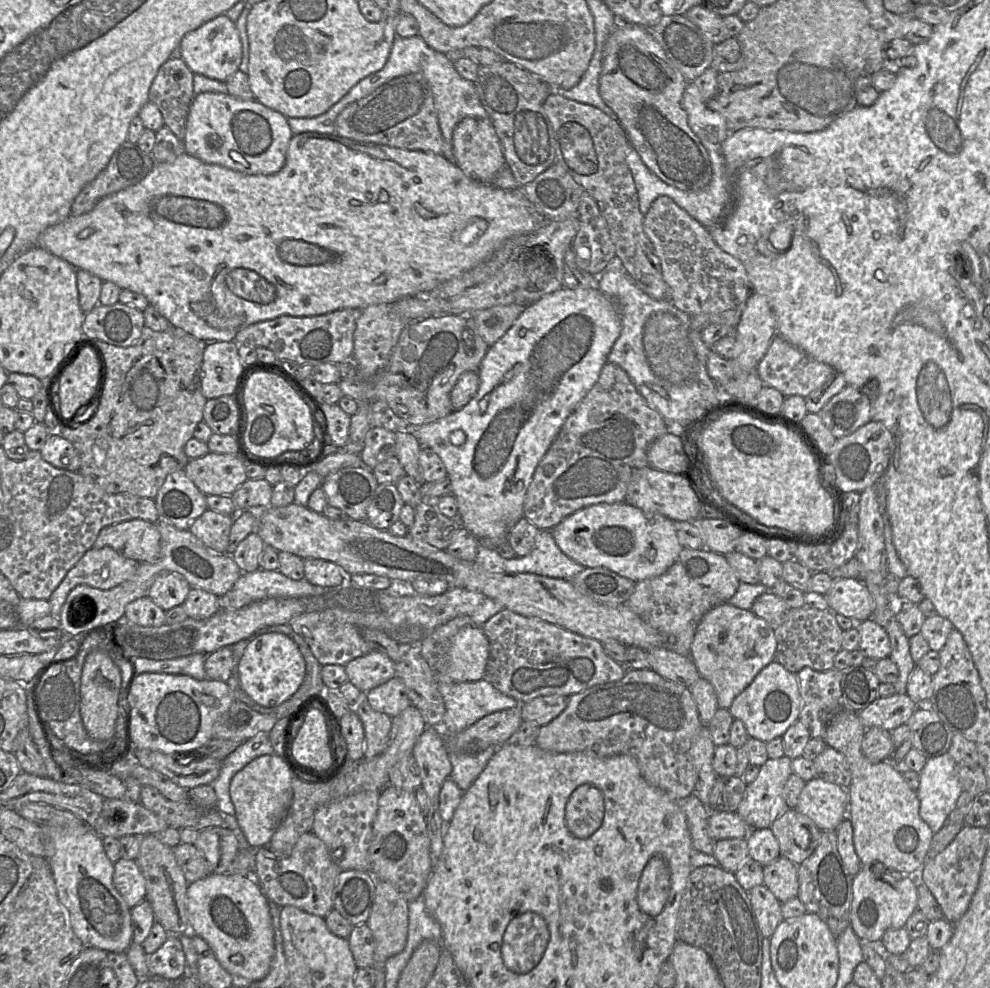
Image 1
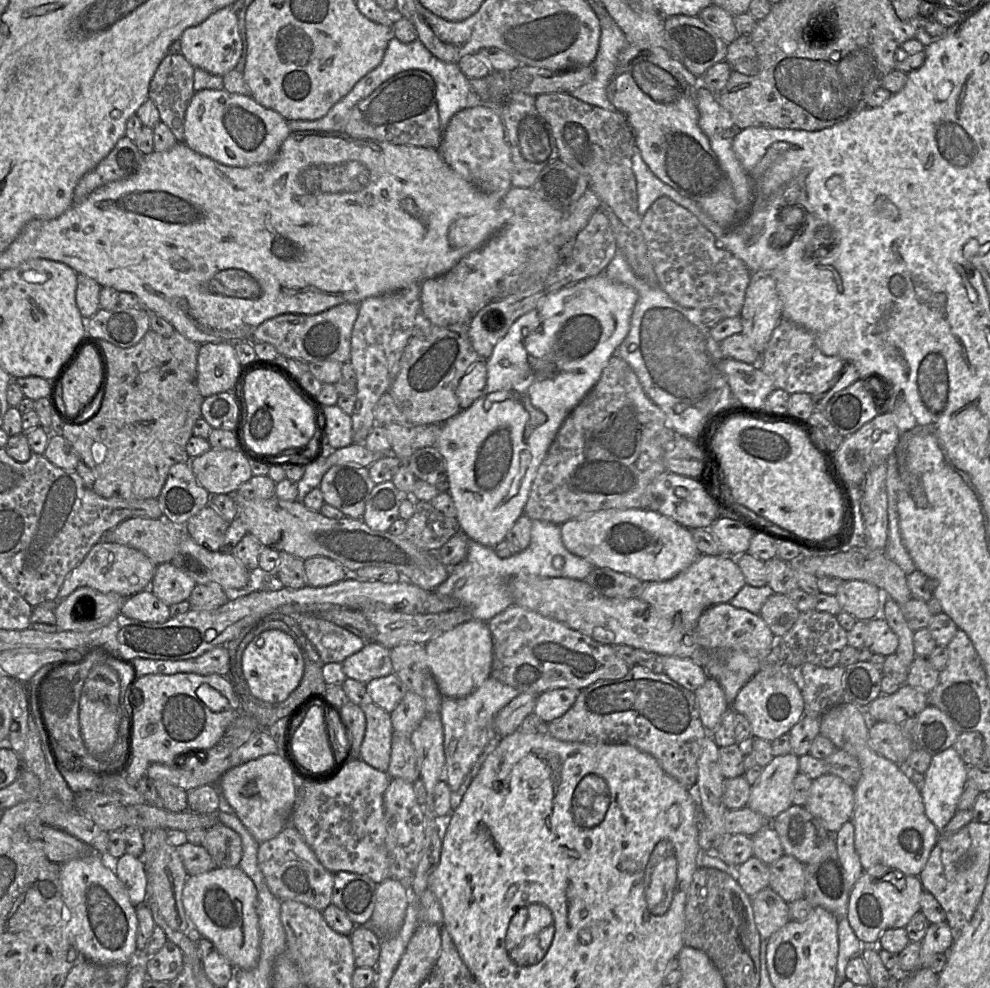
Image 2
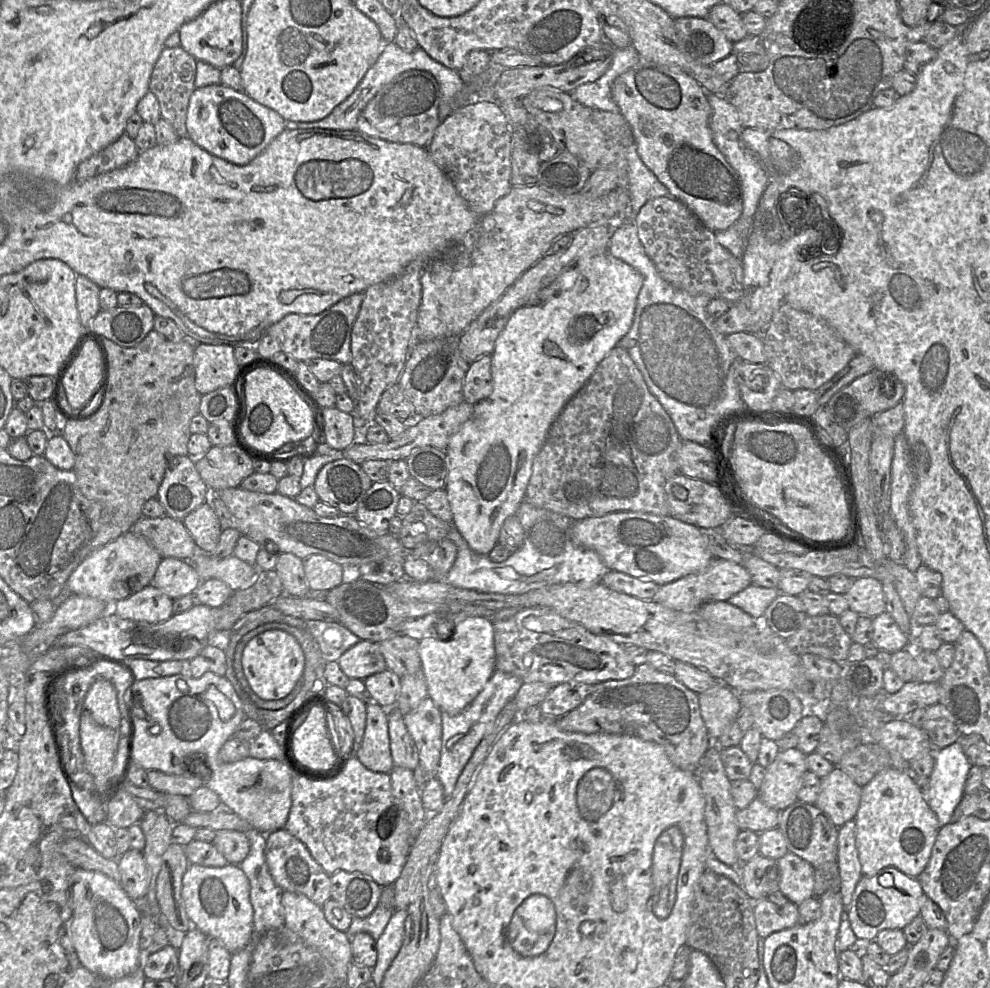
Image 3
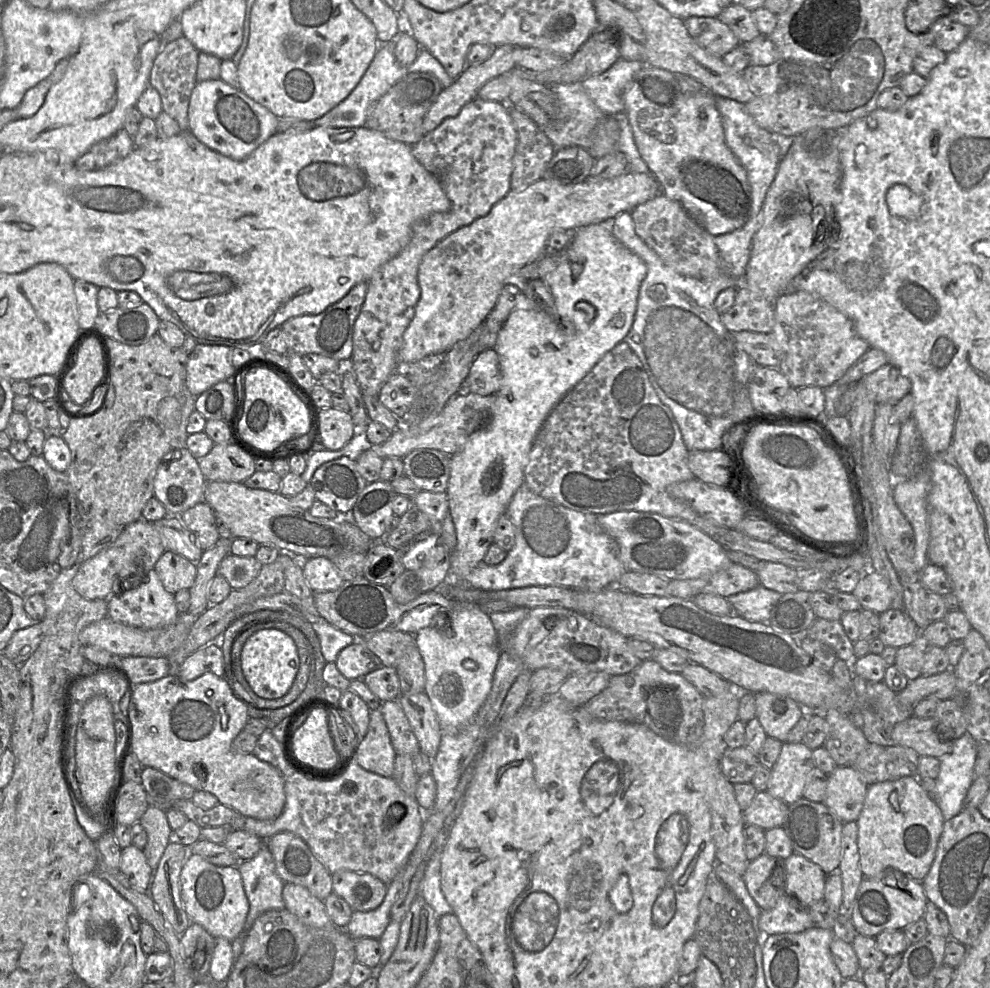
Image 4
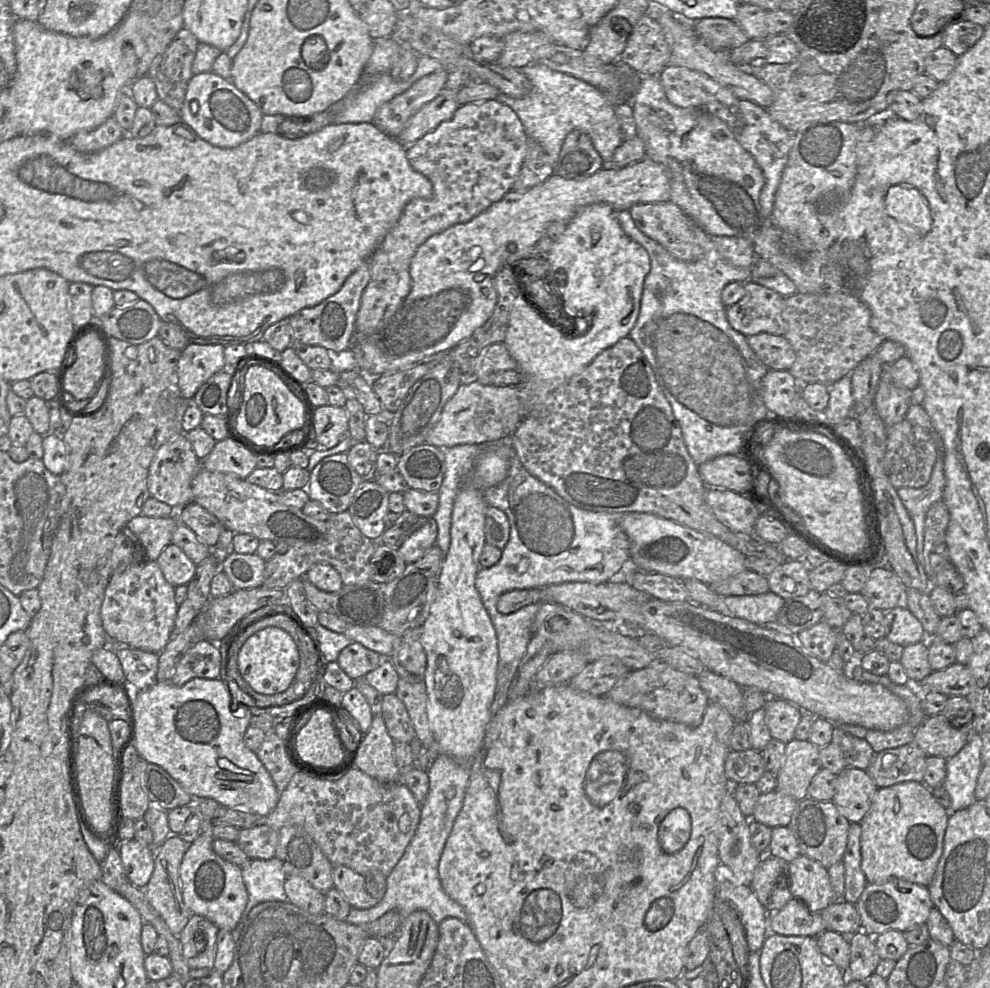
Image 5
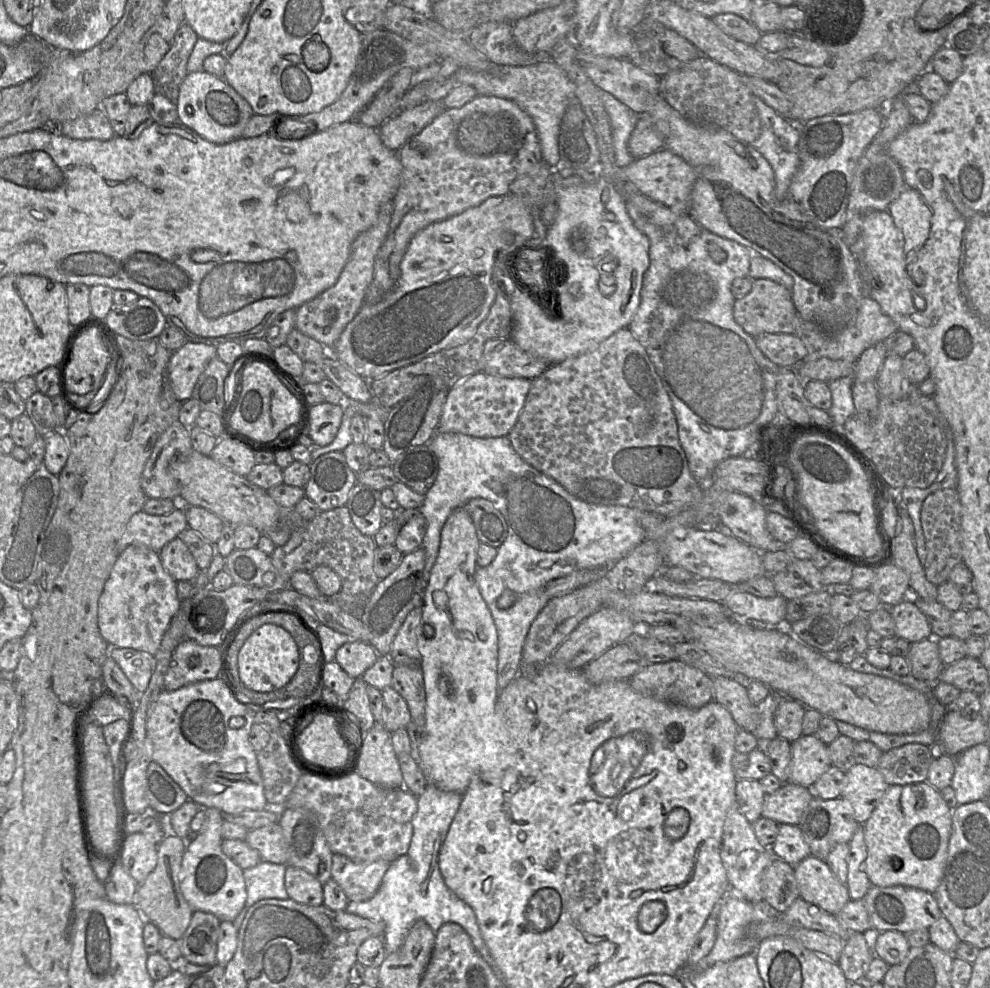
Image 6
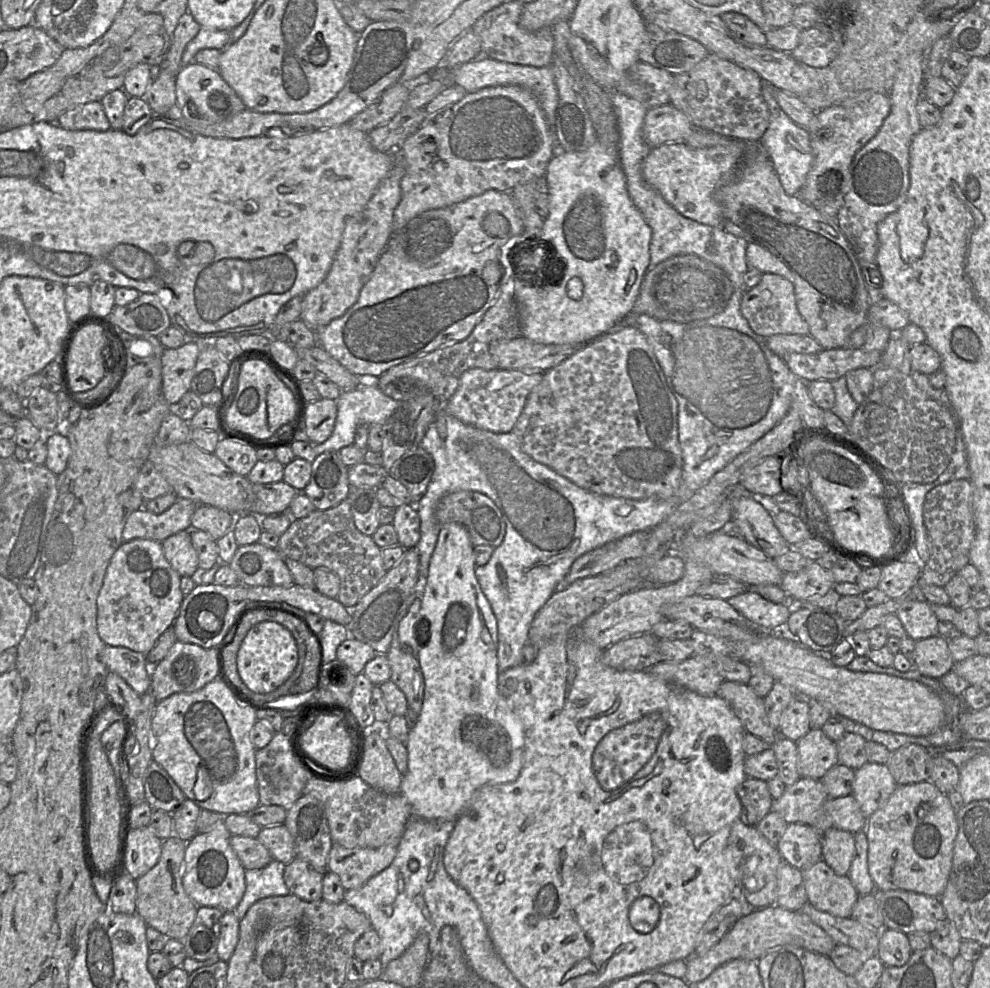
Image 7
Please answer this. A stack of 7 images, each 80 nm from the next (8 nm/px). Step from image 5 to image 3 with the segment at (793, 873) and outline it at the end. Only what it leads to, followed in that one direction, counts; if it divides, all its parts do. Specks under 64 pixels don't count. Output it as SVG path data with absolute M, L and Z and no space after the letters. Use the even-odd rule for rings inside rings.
M789 851L776 861L778 891L796 905L814 896L815 868L810 863Z

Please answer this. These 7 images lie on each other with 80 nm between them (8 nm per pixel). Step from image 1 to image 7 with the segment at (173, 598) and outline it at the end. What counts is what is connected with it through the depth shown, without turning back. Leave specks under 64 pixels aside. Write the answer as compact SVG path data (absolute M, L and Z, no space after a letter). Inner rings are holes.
M190 530L168 537L162 542L162 547L165 558L181 577L198 577L198 556L191 541Z

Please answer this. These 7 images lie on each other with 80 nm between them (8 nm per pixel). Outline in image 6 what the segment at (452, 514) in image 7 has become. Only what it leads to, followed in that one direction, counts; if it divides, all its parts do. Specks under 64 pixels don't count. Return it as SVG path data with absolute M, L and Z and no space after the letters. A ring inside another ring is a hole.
M474 498L463 508L472 519L480 543L498 548L505 541L507 523L490 501Z

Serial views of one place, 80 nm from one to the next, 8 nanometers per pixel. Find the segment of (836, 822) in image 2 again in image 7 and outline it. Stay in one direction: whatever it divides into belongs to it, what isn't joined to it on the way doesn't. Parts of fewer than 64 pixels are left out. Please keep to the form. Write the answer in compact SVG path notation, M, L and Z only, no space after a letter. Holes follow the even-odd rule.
M867 762L855 769L851 795L869 817L886 803L897 786L886 764Z

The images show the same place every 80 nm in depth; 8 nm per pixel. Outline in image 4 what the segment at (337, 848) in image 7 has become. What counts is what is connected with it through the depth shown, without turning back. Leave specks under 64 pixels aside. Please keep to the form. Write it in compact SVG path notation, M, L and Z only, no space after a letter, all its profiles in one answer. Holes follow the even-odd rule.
M341 869L332 874L332 890L343 898L353 911L366 912L376 909L383 902L387 884L370 873Z

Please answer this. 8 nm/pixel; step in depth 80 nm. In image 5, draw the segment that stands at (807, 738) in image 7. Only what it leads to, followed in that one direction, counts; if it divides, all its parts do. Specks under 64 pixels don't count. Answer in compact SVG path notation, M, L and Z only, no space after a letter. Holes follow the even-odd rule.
M792 739L785 745L783 765L776 775L778 790L796 800L807 797L807 789L821 769L820 748L808 740Z

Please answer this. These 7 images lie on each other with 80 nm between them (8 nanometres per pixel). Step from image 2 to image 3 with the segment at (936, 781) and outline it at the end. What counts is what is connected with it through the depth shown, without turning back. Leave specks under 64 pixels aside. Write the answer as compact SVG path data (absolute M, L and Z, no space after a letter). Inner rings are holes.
M959 742L932 753L935 765L929 775L925 798L942 827L950 823L956 806L965 795L964 785L972 764Z

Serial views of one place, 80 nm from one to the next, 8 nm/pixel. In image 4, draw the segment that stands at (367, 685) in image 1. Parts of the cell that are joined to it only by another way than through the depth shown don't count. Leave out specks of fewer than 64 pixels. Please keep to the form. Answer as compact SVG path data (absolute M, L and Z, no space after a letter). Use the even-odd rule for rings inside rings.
M357 639L339 652L335 663L349 680L363 679L366 674L382 667L377 655Z

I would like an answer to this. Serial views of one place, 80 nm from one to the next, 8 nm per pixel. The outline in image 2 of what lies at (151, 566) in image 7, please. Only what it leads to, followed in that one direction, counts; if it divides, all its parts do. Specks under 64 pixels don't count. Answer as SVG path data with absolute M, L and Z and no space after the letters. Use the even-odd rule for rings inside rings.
M147 588L126 598L121 614L141 622L163 623L170 618L170 608Z

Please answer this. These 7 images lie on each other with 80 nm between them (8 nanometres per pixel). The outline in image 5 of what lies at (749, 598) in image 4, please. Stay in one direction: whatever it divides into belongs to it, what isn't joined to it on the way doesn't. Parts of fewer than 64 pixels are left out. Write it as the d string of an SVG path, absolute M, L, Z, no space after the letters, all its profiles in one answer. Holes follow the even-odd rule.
M768 591L758 595L726 596L722 599L722 609L734 617L758 625L776 625L779 610L785 600Z

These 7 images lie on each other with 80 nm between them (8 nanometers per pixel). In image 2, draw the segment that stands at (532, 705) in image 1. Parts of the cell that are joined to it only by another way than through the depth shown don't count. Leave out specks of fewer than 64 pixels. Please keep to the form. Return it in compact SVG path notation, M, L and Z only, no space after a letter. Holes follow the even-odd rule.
M557 688L537 696L533 713L545 723L564 715L574 704L582 689Z

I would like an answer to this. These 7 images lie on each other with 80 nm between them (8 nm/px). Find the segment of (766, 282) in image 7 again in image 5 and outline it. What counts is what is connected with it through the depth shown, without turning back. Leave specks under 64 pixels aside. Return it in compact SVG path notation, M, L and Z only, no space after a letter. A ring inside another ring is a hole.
M744 282L744 296L726 309L733 329L746 337L759 333L784 335L782 317L784 297L756 282Z

